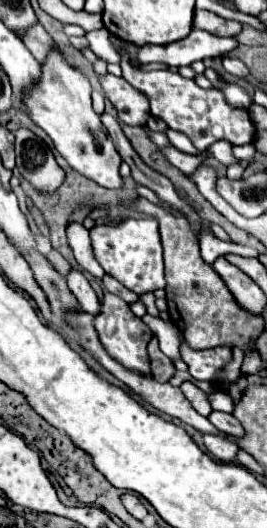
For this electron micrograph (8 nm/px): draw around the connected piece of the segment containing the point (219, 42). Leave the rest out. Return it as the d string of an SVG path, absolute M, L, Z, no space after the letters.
M193 29L185 39L171 45L133 47L131 43L117 39L115 35L111 35L109 39L111 43L119 41L125 47L125 51L131 57L137 57L141 63L161 61L171 67L183 67L183 65L191 65L203 59L223 59L223 55L229 55L239 45L235 37L215 37L201 29Z

